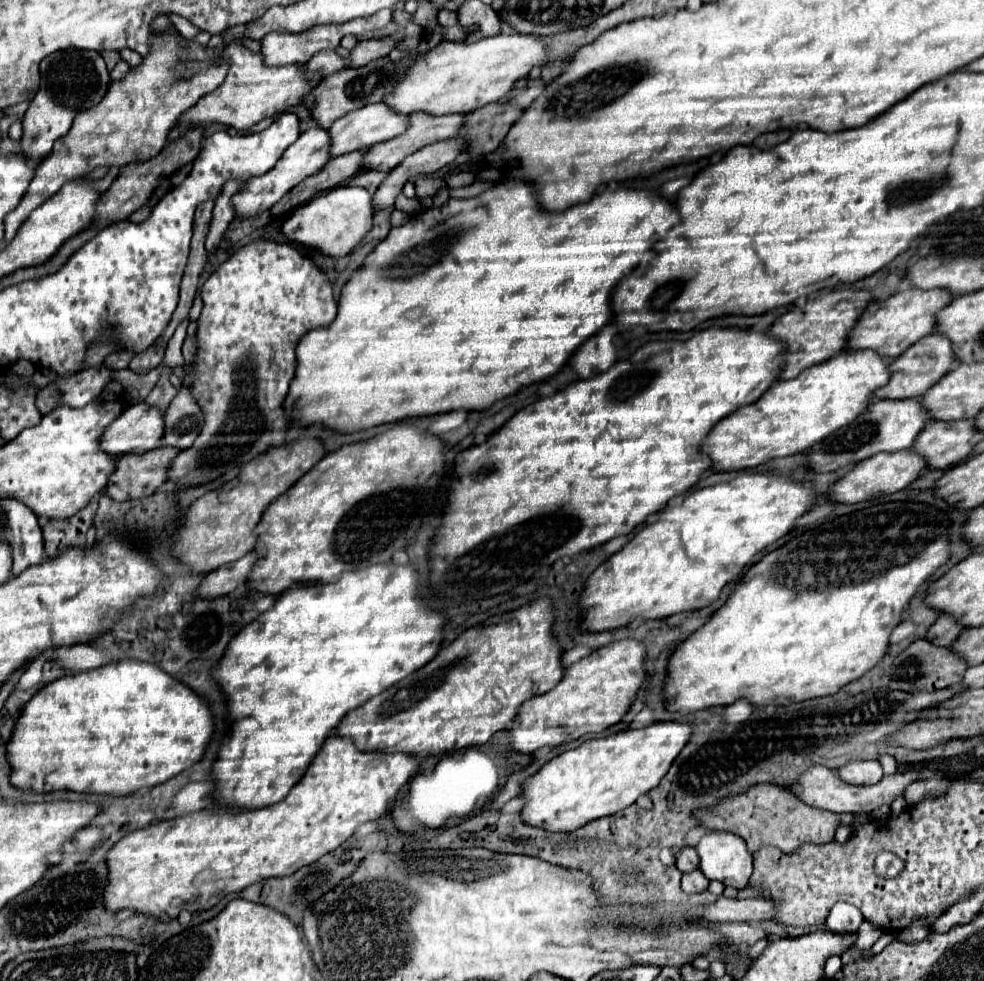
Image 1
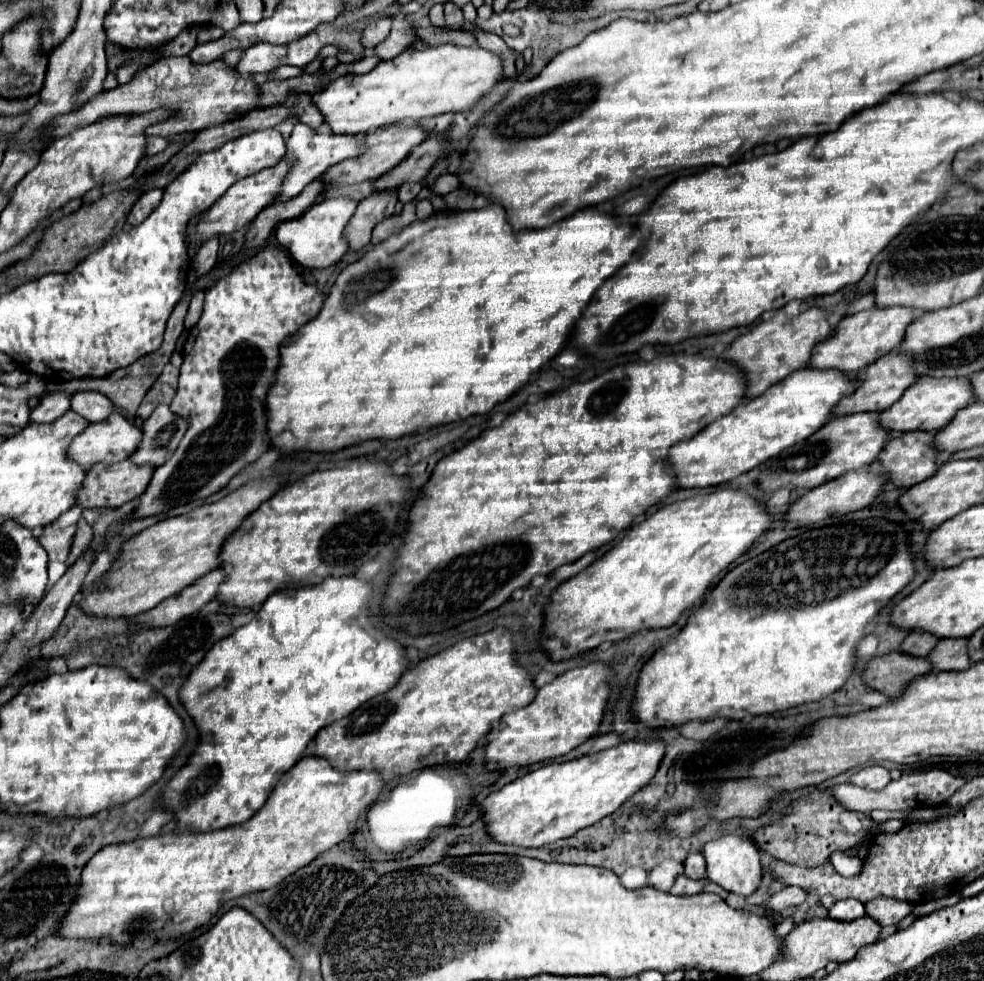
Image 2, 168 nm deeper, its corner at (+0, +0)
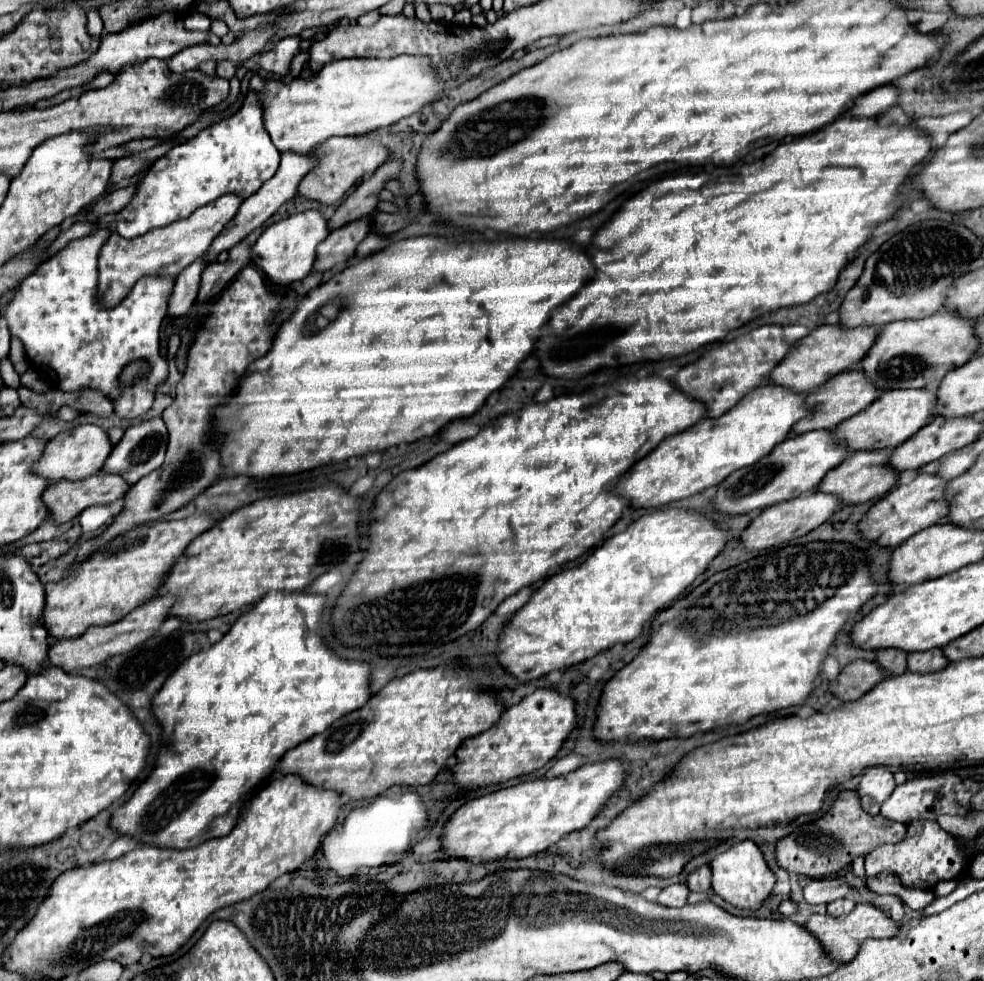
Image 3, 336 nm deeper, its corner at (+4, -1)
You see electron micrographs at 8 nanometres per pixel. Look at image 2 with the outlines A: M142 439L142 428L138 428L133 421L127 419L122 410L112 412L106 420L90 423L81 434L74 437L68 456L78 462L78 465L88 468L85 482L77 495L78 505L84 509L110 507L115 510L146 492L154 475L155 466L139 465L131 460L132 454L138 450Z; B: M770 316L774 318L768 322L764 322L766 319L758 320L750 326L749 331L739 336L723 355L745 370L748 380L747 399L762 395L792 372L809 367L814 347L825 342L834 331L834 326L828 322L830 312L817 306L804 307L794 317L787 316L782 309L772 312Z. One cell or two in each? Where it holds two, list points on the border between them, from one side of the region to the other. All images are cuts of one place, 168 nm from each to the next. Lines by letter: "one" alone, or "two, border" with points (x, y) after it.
A: two, border (130, 458), (127, 457), (122, 461), (115, 461), (109, 464), (99, 462), (88, 468)
B: one

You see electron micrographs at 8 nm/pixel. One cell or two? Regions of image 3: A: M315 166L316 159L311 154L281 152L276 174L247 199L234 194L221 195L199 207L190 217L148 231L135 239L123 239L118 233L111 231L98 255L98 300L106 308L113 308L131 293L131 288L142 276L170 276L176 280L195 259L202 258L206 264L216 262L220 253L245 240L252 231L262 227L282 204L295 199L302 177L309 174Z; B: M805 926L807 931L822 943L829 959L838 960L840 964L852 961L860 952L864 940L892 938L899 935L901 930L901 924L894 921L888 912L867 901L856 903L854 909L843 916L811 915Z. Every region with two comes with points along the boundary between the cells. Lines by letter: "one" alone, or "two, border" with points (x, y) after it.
A: two, border (243, 199), (235, 215), (213, 239), (201, 257)
B: one

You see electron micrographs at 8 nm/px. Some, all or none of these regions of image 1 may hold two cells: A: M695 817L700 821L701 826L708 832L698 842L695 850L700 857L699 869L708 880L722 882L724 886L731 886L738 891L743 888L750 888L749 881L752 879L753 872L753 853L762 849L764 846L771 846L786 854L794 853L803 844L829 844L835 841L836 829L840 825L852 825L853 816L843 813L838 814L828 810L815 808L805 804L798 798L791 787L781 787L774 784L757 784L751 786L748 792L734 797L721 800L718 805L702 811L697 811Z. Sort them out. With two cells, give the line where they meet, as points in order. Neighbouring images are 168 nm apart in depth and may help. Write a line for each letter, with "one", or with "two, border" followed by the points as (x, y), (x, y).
A: two, border (708, 831), (723, 830), (735, 833), (752, 853)

